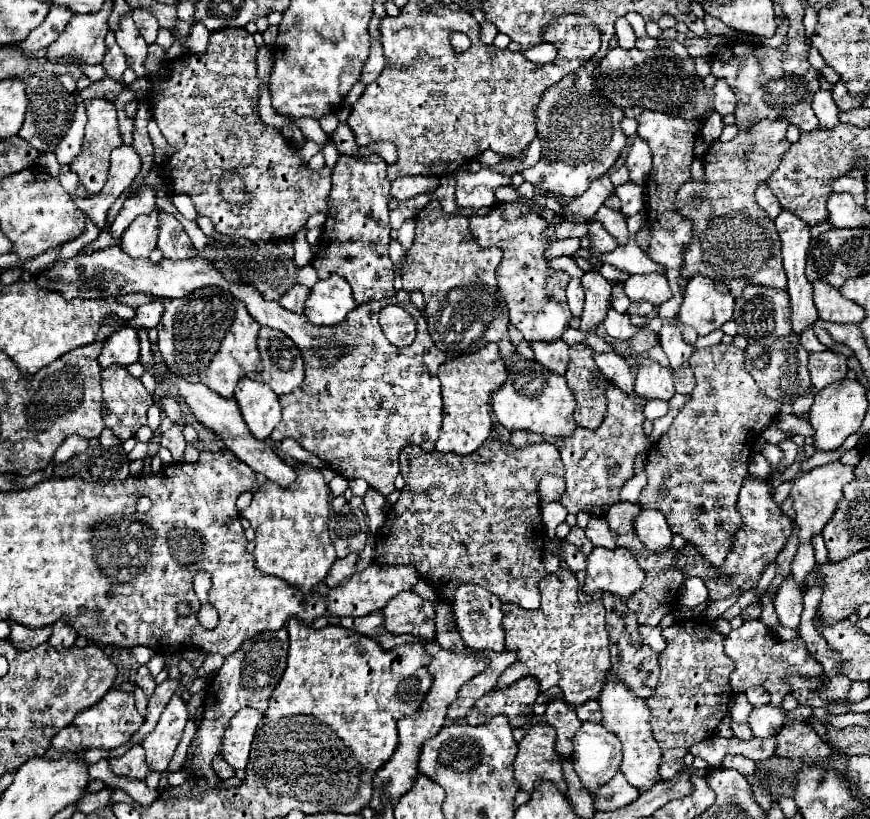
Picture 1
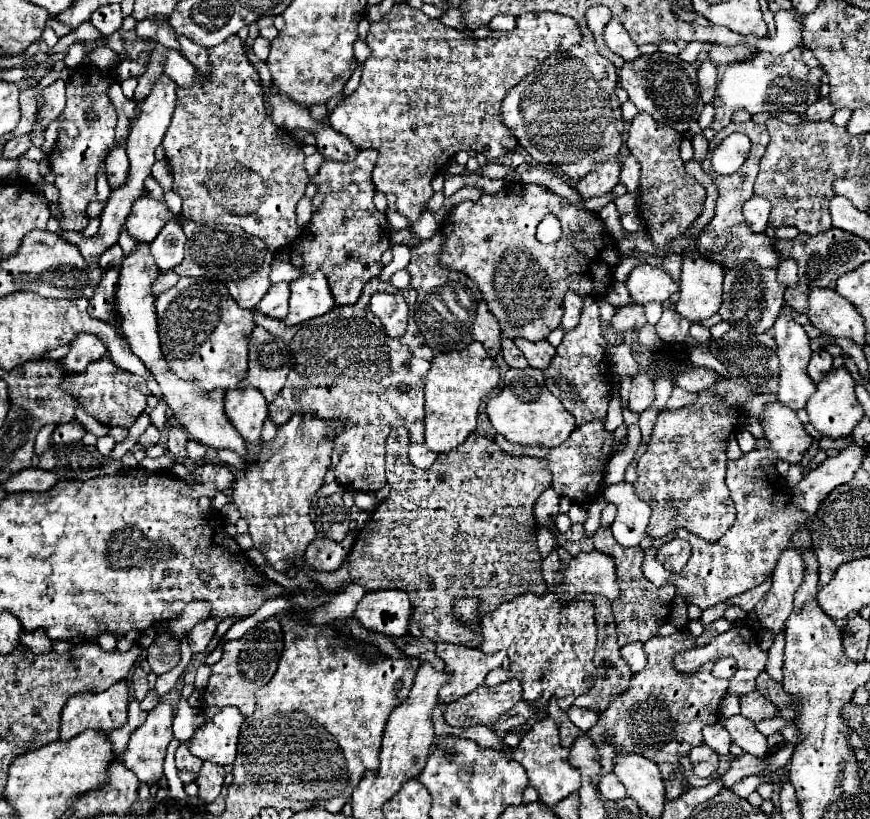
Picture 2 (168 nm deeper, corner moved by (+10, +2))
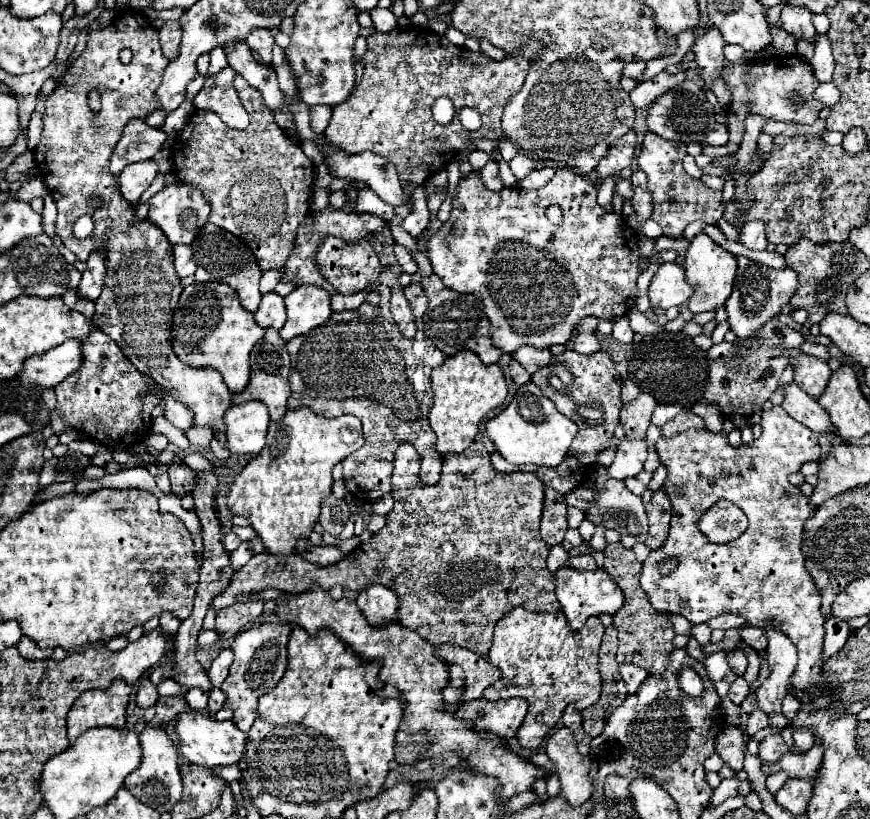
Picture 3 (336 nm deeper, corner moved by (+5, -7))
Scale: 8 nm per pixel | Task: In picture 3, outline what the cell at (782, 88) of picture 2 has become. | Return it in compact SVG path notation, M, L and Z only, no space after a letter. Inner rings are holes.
M775 56L747 65L729 64L723 68L723 78L731 88L733 102L727 112L727 128L729 128L729 142L725 146L703 146L703 154L717 158L725 154L735 154L745 134L745 118L749 114L759 114L763 118L781 120L789 124L811 124L817 120L819 110L823 108L819 102L813 100L813 92L819 86L817 78L813 76L813 68L801 56Z

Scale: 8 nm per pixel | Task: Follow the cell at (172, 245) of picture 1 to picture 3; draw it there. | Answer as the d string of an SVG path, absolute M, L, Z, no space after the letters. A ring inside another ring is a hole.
M175 246L173 248L175 254L175 270L181 278L185 276L193 276L195 274L195 262L193 262L193 252L191 246Z

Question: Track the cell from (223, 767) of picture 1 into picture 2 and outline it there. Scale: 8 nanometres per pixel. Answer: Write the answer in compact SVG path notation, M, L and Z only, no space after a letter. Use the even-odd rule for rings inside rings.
M204 763L202 771L196 779L198 787L200 787L200 797L204 803L212 803L222 789L224 783L224 767L218 767L216 763Z

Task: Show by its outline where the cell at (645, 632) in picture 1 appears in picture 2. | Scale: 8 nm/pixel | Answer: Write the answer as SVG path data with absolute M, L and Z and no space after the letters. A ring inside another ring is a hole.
M634 641L634 643L624 645L622 647L622 655L630 663L632 673L638 673L646 665L646 661L648 661L648 655L644 651L644 643L640 643L640 641Z

